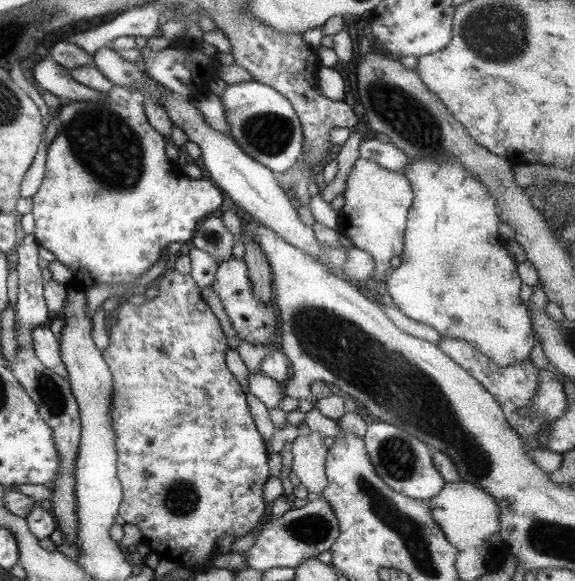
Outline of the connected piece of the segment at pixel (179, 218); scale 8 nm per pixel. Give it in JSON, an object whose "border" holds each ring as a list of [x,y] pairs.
{"border":[[[113,85],[106,93],[106,97],[106,100],[70,102],[68,105],[60,105],[54,112],[59,122],[59,129],[47,146],[44,179],[42,179],[38,191],[31,197],[30,213],[33,215],[33,237],[37,245],[50,251],[56,261],[60,261],[64,267],[70,269],[72,277],[65,285],[67,289],[73,288],[74,291],[84,292],[88,287],[94,287],[94,285],[120,285],[124,288],[124,296],[126,296],[131,293],[130,289],[135,285],[132,281],[136,281],[148,267],[158,263],[168,243],[172,243],[172,241],[184,243],[193,237],[194,231],[200,224],[200,219],[220,207],[222,190],[218,189],[210,180],[187,178],[179,172],[171,152],[166,149],[163,136],[157,133],[146,120],[143,111],[144,96],[140,91],[135,91],[131,87]]]}

